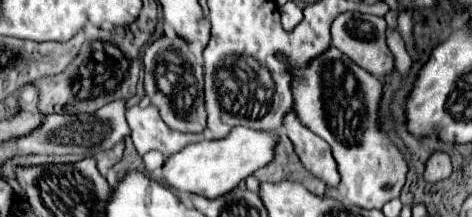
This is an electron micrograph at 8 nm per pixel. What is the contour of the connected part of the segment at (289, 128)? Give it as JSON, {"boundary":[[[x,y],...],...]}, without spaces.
{"boundary":[[[288,112],[284,118],[284,128],[288,138],[294,144],[294,150],[304,164],[308,172],[312,172],[316,178],[320,178],[326,186],[338,188],[340,186],[340,174],[336,170],[336,160],[332,158],[332,150],[328,142],[324,142],[320,136],[304,128],[296,116],[296,112]]]}

